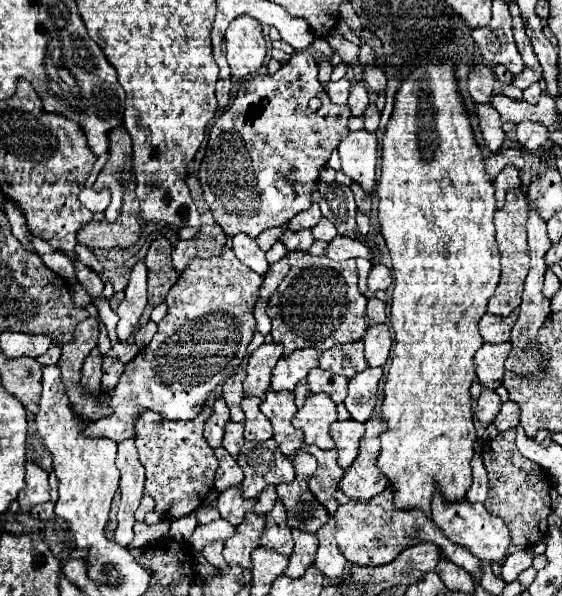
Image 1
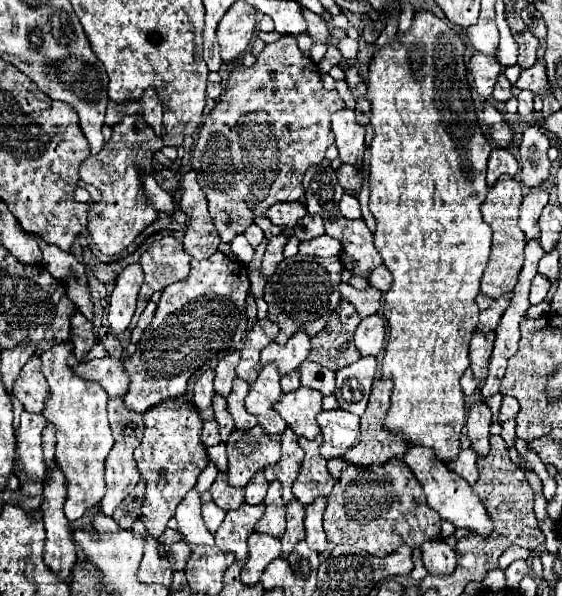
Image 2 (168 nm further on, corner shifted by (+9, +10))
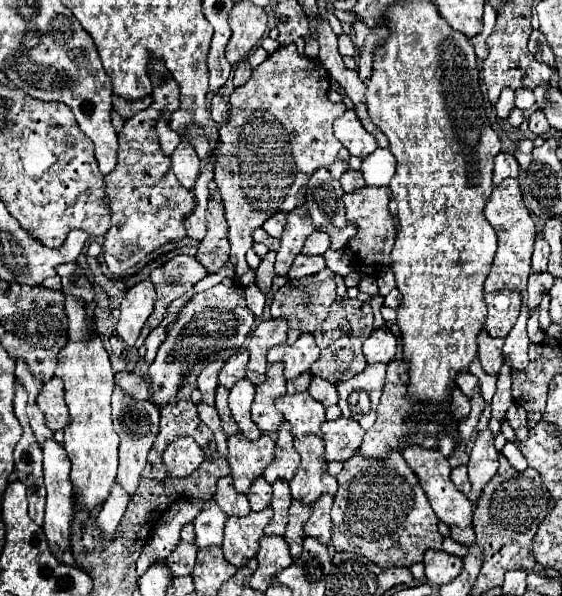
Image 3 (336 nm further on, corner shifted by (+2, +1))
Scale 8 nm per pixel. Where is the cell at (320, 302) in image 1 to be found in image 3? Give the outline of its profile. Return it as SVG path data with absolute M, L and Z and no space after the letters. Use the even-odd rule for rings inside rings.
M322 269L310 277L302 277L298 281L288 281L282 285L272 299L270 311L272 317L284 317L290 325L288 331L288 343L294 343L302 333L312 333L324 319L326 313L330 311L330 305L336 301L336 283L334 283L334 273L330 269Z

